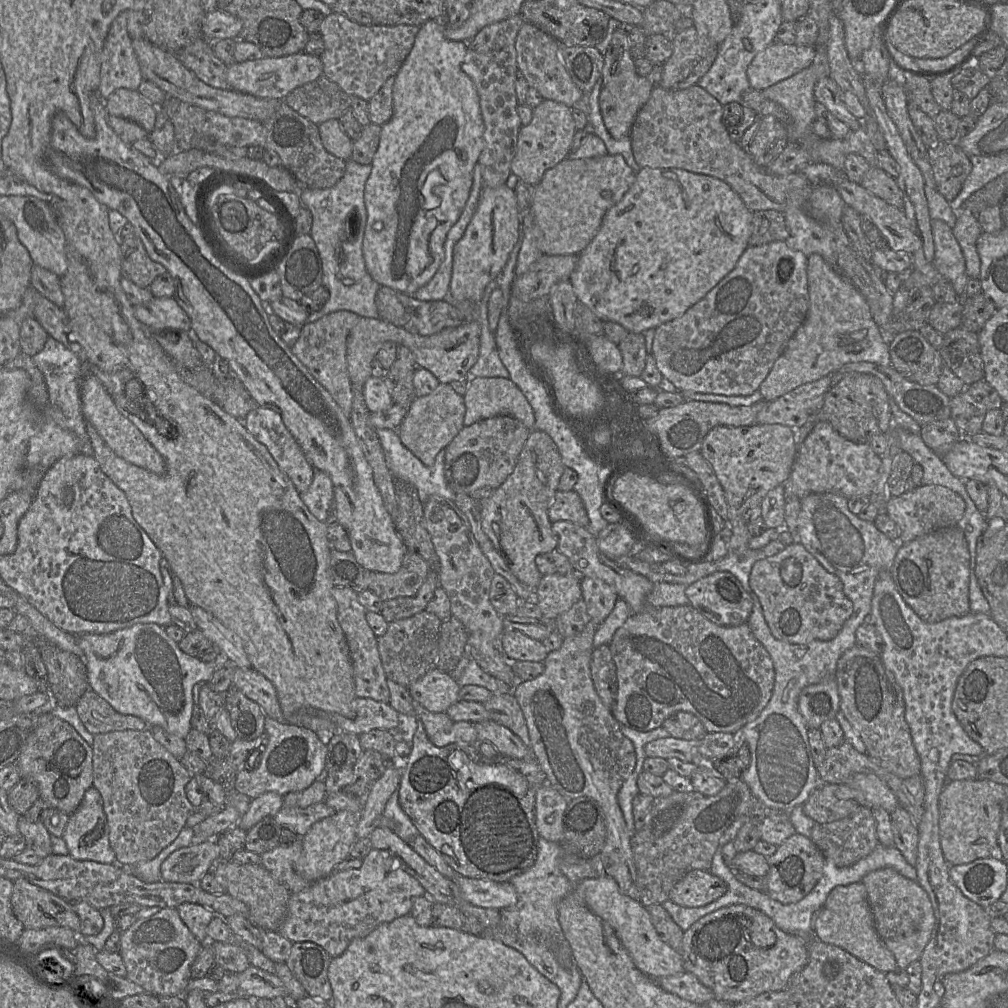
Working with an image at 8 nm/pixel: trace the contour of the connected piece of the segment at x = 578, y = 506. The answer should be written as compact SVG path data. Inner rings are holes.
M573 490L556 491L548 510L548 517L551 523L570 521L581 527L586 527L589 524L589 517L583 501Z

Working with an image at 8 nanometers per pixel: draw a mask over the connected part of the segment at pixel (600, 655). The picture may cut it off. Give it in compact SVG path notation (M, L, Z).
M609 645L593 648L590 667L591 677L600 699L612 709L616 701L618 682L616 665Z

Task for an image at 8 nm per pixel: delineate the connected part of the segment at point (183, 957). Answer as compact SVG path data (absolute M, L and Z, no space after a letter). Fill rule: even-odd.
M161 908L157 913L139 918L121 933L120 955L126 967L126 979L157 997L183 996L191 980L190 968L203 947L179 916L177 908Z

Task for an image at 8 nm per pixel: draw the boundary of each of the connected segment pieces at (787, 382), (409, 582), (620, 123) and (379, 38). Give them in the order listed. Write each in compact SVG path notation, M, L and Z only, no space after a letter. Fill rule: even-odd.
M817 253L808 256L807 281L809 293L807 316L758 389L766 401L773 401L803 384L836 372L847 363L872 362L891 366L889 344L883 337L883 330L874 321L865 298L854 284Z
M407 551L402 566L396 573L367 570L365 580L368 590L375 593L382 601L386 601L417 594L429 571L431 566L421 556Z
M624 26L616 29L612 35L604 55L602 79L599 104L605 126L616 140L630 137L635 118L642 106L648 101L654 86L646 77L640 76L636 72L634 59L630 53L627 28Z
M331 12L324 17L320 29L324 51L319 57L324 76L348 95L369 101L389 77L396 75L414 45L419 27L406 24L362 25Z

